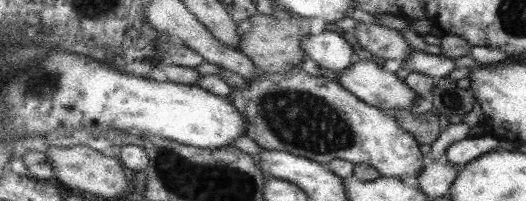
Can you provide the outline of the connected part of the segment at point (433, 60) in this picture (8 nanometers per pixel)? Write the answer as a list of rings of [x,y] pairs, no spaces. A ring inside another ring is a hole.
[[[413,49],[411,54],[401,62],[401,67],[413,72],[426,74],[438,80],[447,76],[455,68],[455,62],[447,57]]]

